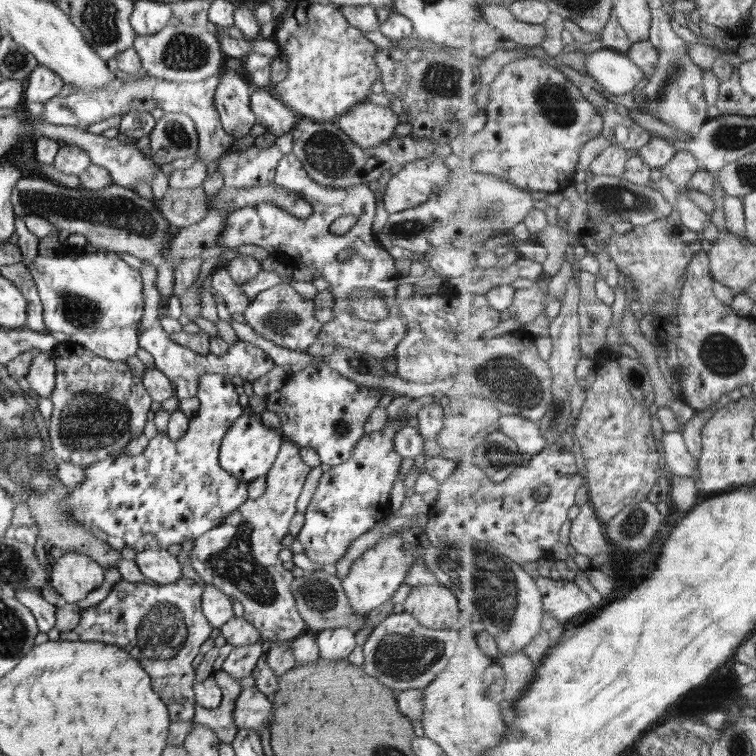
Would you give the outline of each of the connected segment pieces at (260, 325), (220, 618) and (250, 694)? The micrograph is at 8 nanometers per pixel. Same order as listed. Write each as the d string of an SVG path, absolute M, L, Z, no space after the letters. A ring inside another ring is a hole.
M276 284L250 299L247 309L244 311L244 319L256 334L273 342L276 346L305 352L308 346L312 346L319 339L323 324L314 317L316 304L312 299L306 299L296 290L286 284Z
M202 585L202 613L214 628L221 629L224 623L234 617L233 598L224 594L218 587Z
M255 686L243 688L234 706L236 727L257 733L270 726L274 719L274 705Z

